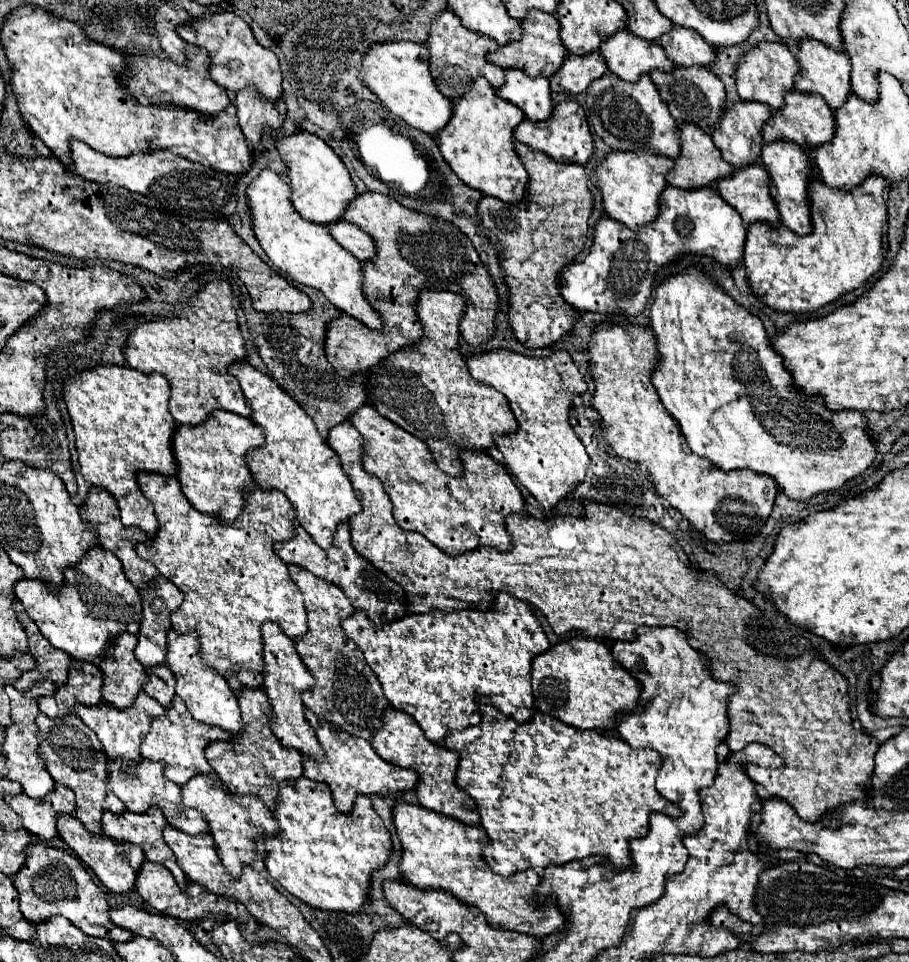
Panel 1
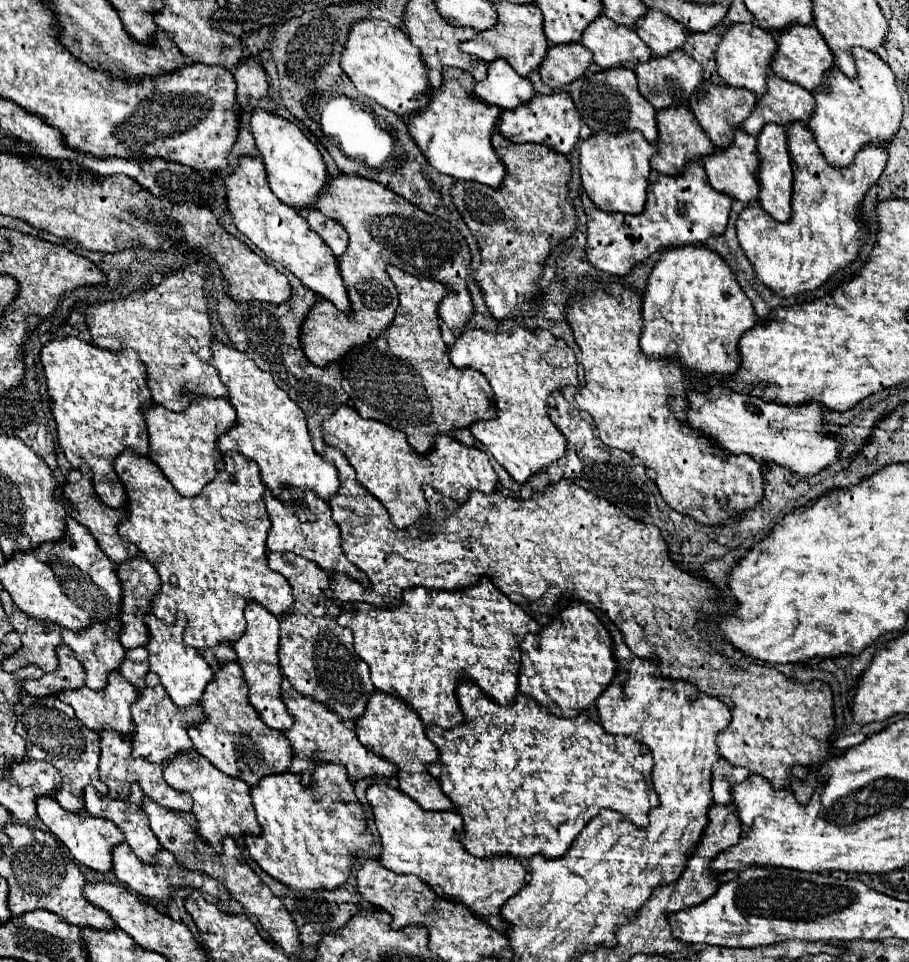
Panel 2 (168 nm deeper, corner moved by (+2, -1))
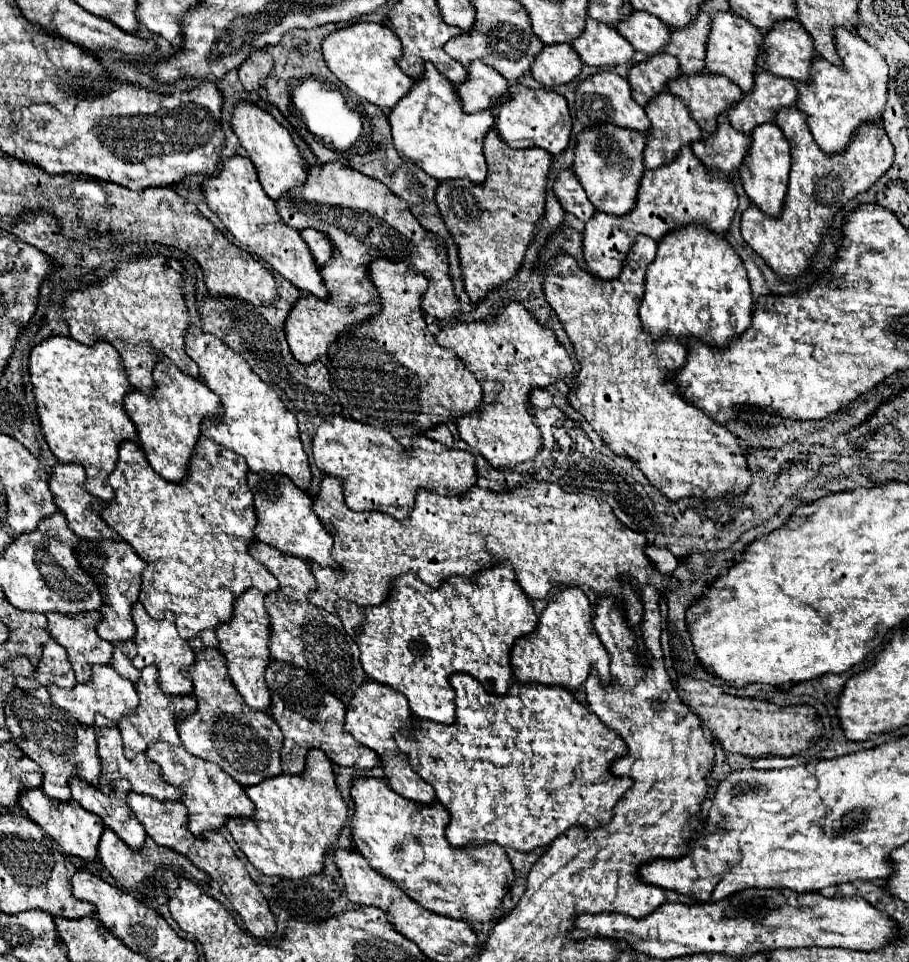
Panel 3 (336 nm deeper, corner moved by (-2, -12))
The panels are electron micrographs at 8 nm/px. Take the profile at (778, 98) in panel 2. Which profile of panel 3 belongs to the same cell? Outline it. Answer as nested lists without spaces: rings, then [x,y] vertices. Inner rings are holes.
[[[758,71],[754,91],[746,93],[738,105],[728,109],[728,121],[736,131],[750,135],[756,125],[774,123],[780,109],[796,107],[796,101],[798,89],[792,79],[780,79],[772,73]]]

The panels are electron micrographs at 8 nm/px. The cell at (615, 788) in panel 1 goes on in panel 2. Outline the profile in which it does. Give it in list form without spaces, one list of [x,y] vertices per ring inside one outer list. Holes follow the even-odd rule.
[[[462,680],[456,686],[456,698],[464,722],[450,730],[438,726],[426,728],[426,736],[440,752],[434,770],[430,766],[428,772],[438,778],[442,792],[462,816],[464,830],[458,840],[470,854],[478,858],[510,854],[530,860],[534,854],[542,852],[546,858],[560,858],[584,824],[594,818],[594,810],[602,808],[622,812],[636,826],[648,824],[648,810],[658,806],[658,794],[650,782],[654,762],[648,746],[636,742],[636,738],[604,732],[588,712],[580,712],[572,718],[556,716],[528,696],[524,696],[524,704],[520,706],[518,702],[512,706],[500,706],[486,698],[472,680]]]

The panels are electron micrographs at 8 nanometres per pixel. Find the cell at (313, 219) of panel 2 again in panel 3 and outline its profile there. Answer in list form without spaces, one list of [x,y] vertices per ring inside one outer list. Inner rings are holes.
[[[304,229],[304,231],[300,231],[300,235],[308,243],[312,255],[314,255],[314,259],[316,259],[316,263],[320,267],[326,265],[332,259],[334,247],[328,243],[328,237],[326,235],[322,235],[320,231],[314,231],[314,229]]]

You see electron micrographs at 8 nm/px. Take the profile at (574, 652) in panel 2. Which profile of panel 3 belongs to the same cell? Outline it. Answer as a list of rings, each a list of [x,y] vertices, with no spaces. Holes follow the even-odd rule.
[[[566,589],[554,595],[544,609],[538,627],[516,639],[512,647],[512,671],[514,677],[522,683],[536,681],[542,685],[560,685],[566,689],[578,689],[590,677],[590,671],[596,669],[600,685],[610,681],[610,657],[600,643],[594,623],[592,623],[592,605],[580,589]]]

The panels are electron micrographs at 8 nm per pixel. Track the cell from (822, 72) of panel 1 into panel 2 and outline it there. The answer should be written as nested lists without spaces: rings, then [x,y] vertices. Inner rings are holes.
[[[792,24],[778,34],[776,44],[778,44],[778,50],[774,52],[772,64],[770,64],[772,72],[786,78],[786,80],[792,80],[792,82],[804,86],[810,92],[814,92],[818,86],[822,86],[824,74],[830,68],[834,68],[832,52],[828,50],[828,44],[824,42],[824,38],[820,38],[820,32],[814,26]]]

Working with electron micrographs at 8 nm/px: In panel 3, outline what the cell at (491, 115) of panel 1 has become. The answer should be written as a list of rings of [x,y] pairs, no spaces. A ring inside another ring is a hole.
[[[432,63],[424,67],[424,79],[416,81],[412,91],[388,113],[394,145],[404,157],[438,181],[470,179],[472,183],[482,185],[488,175],[482,143],[486,133],[494,127],[494,115],[492,111],[464,113],[460,97],[456,97],[456,85],[452,85]]]

